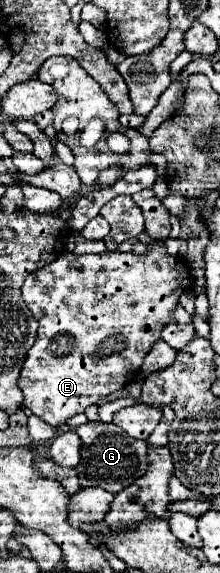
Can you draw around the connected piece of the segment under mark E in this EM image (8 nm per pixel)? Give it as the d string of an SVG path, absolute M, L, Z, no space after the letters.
M150 187L134 193L132 199L144 213L145 232L160 242L150 245L150 253L132 255L104 251L98 255L76 255L66 251L52 263L30 273L22 285L24 303L38 319L40 327L36 343L28 351L28 357L22 365L18 387L24 393L24 407L54 427L64 425L68 417L84 413L88 405L112 395L134 379L146 353L160 339L162 327L170 321L170 313L178 305L178 297L192 285L184 259L168 255L162 244L170 233L170 213L166 207L154 197Z

